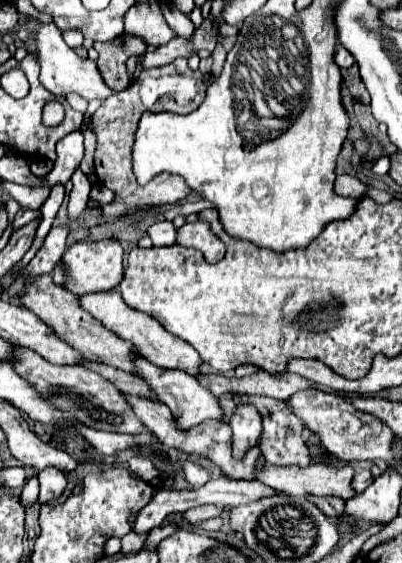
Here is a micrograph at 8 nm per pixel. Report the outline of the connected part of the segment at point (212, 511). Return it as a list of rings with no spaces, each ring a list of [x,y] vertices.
[[[198,506],[198,508],[188,510],[184,516],[186,516],[186,520],[190,520],[192,524],[196,524],[196,522],[204,522],[204,520],[208,520],[208,518],[220,516],[220,512],[222,512],[222,508],[218,508],[218,506]]]

